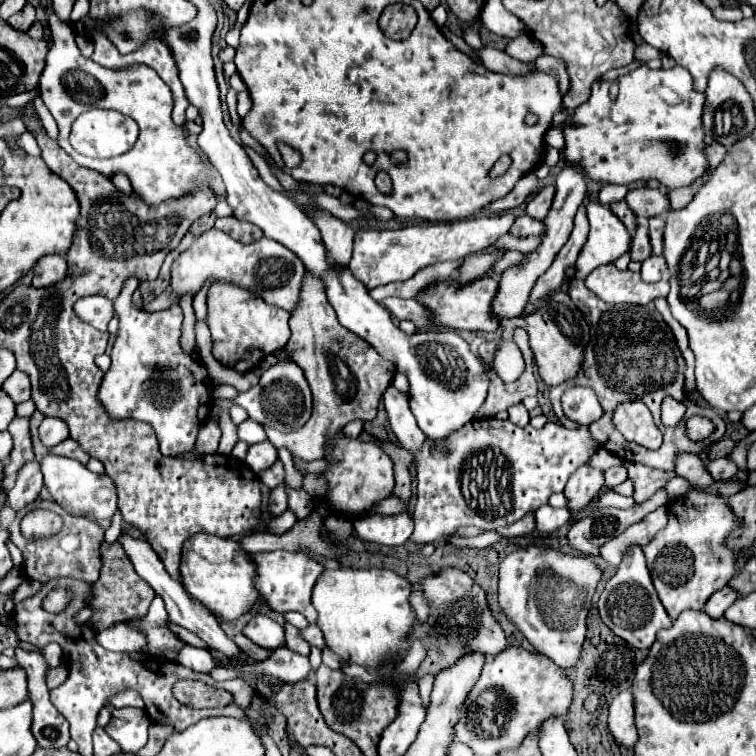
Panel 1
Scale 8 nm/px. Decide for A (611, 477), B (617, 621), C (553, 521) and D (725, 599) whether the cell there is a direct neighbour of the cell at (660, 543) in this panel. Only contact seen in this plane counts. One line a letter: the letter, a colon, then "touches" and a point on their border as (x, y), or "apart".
A: apart
B: touches (654, 586)
C: apart
D: touches (711, 595)

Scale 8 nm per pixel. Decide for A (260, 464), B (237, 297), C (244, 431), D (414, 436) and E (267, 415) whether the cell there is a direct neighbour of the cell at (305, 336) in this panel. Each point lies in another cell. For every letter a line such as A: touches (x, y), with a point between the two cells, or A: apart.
A: touches (272, 444)
B: touches (289, 330)
C: touches (265, 432)
D: touches (384, 392)
E: touches (311, 402)

